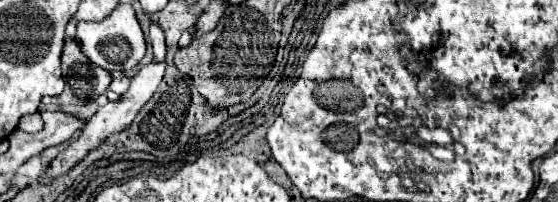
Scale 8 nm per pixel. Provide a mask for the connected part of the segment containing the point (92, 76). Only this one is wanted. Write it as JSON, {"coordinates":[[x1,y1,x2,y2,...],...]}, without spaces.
{"coordinates":[[75,39,65,41,61,65,65,91,59,97,49,97,47,103,83,105,87,101,95,101,111,83,111,75,105,69,91,65,91,61,87,61,87,57,81,53,79,45,75,45]]}

